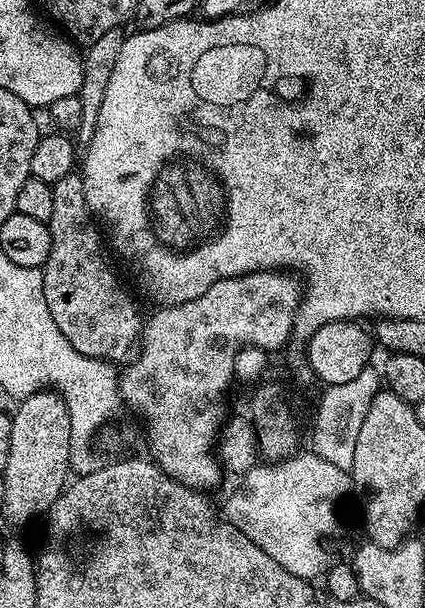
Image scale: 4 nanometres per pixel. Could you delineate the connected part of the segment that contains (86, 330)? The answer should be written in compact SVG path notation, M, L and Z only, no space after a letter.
M73 171L65 175L65 179L57 179L51 190L53 215L47 221L51 246L49 259L41 267L49 315L53 315L53 323L57 323L61 335L65 335L81 355L98 361L126 362L141 340L144 318L139 318L139 309L130 291L119 282L117 274L111 273L100 226L87 206L82 176Z

